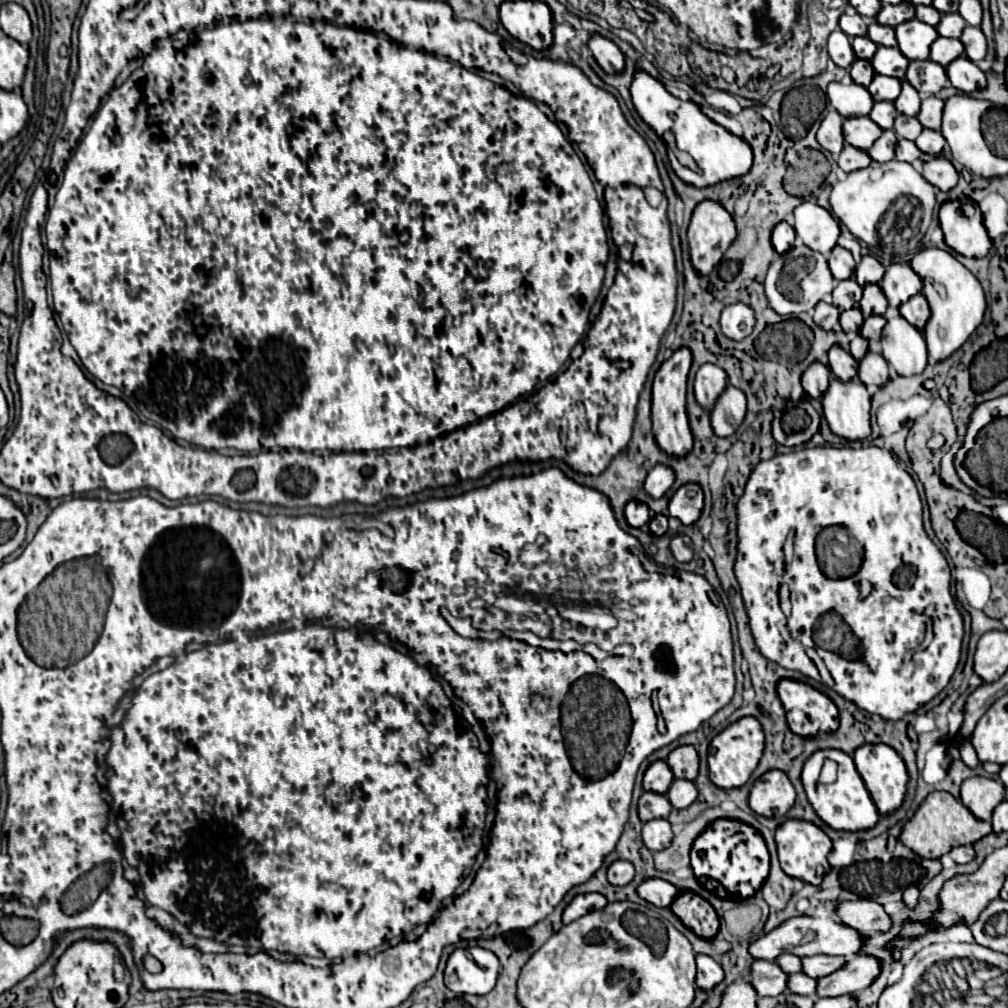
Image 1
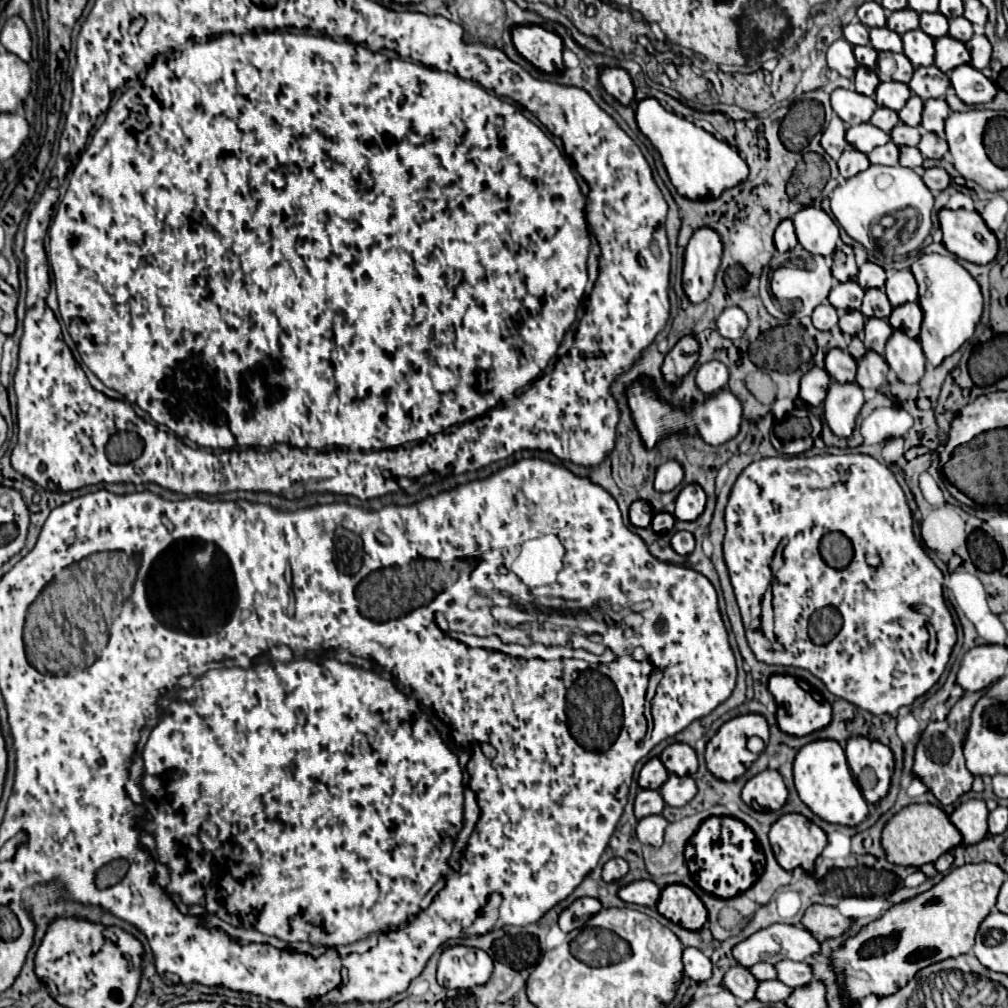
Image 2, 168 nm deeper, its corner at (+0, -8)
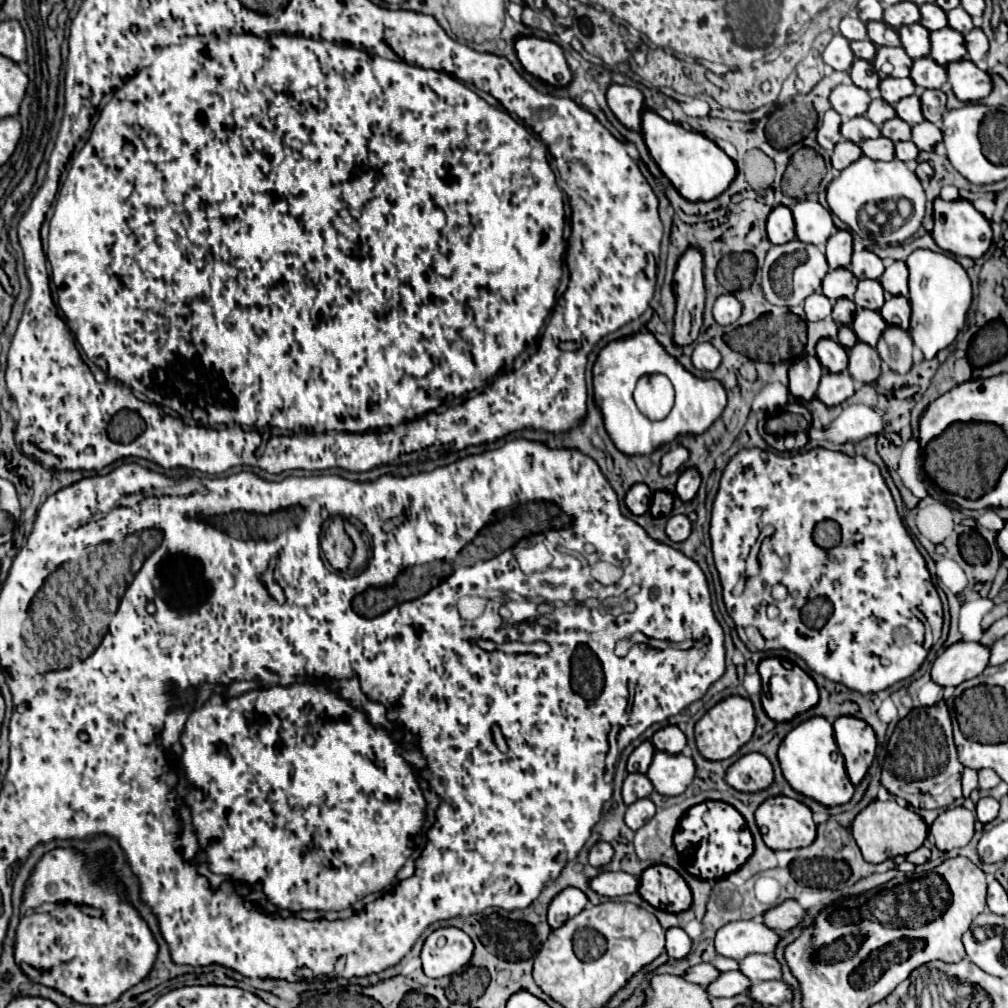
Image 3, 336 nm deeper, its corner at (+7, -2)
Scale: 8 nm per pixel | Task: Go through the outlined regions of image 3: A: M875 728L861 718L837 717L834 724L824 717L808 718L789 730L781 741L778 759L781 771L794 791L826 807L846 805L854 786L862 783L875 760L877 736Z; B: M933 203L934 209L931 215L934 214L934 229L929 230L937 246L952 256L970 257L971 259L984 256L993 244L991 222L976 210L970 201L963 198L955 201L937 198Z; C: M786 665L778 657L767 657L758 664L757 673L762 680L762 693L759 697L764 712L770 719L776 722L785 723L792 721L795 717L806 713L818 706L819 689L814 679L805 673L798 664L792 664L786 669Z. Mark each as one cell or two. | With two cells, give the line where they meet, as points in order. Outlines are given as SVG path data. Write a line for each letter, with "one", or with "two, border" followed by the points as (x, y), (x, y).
A: two, border (833, 724), (833, 739), (843, 758), (847, 777), (855, 785)
B: one
C: one

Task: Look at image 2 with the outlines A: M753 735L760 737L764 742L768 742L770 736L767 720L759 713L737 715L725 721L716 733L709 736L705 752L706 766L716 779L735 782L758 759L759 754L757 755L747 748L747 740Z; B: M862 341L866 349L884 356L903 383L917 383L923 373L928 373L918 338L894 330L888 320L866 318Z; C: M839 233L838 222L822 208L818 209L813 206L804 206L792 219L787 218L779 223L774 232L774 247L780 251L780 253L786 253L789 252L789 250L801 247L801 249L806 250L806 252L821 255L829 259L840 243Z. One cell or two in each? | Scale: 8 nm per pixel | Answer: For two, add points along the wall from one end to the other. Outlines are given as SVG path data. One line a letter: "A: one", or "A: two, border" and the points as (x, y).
A: one
B: two, border (893, 329), (886, 341), (883, 350), (884, 355)
C: two, border (792, 219), (795, 233), (799, 246)

